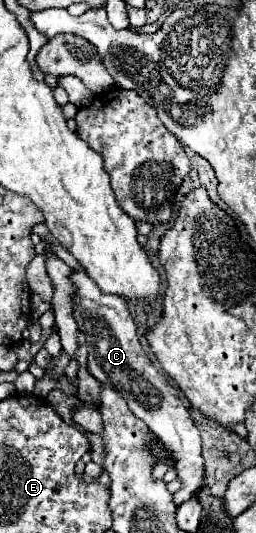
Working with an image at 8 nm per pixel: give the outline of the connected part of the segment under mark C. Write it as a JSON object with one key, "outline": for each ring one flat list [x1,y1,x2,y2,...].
{"outline":[[74,271,72,281,78,287,78,303,74,307,74,319,80,327,80,331,84,331,86,335,86,347,88,347,88,369,90,373,100,381,100,383,112,383,112,387,118,389,118,393,126,399,128,407,132,409,132,413,142,419,150,431,164,443,164,449,170,453,172,461,174,461,174,469,178,479,182,479,182,489,178,493,174,493,174,503,182,505,188,499,198,497,198,491,204,487,204,459,202,459,202,445,200,445,200,431,196,429,190,411,182,405,178,391,158,373,158,369,152,365,152,361,148,359,148,355,144,353,140,341,138,341,138,333,136,333,136,325,132,321,132,315,128,311,128,305,122,297,118,295,108,295,102,293,100,287,96,287,96,283,92,283,92,279,86,275,86,271]]}

